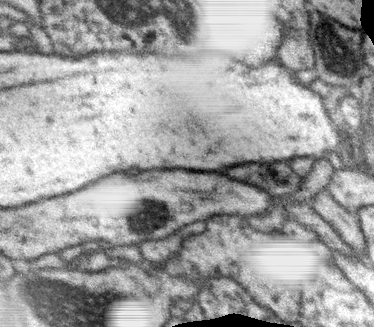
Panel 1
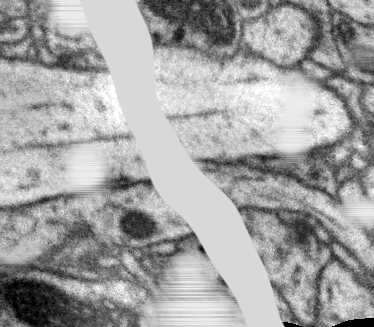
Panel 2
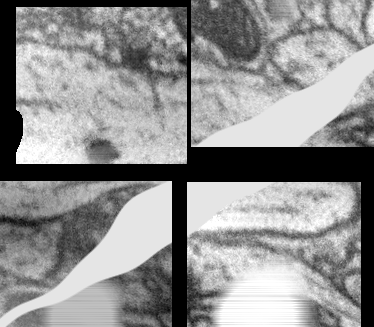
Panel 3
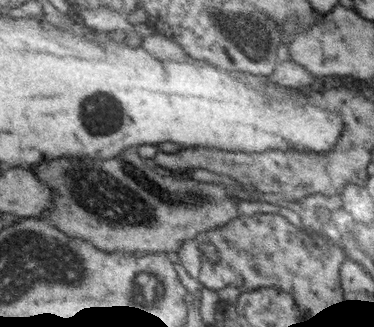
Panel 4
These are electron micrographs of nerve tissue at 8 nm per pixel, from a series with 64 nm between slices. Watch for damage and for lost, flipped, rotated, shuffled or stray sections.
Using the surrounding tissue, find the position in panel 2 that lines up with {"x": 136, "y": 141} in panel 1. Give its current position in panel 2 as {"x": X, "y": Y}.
{"x": 130, "y": 150}

